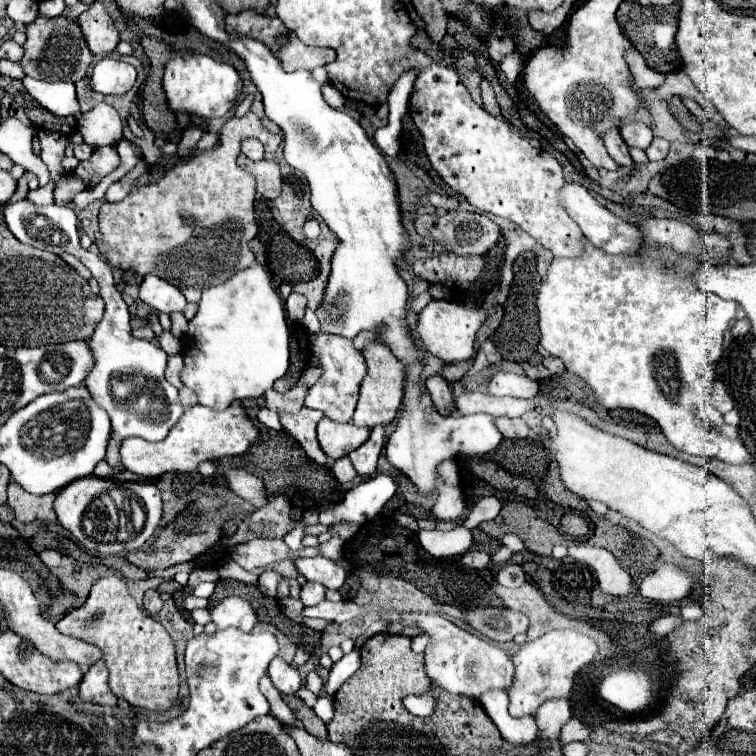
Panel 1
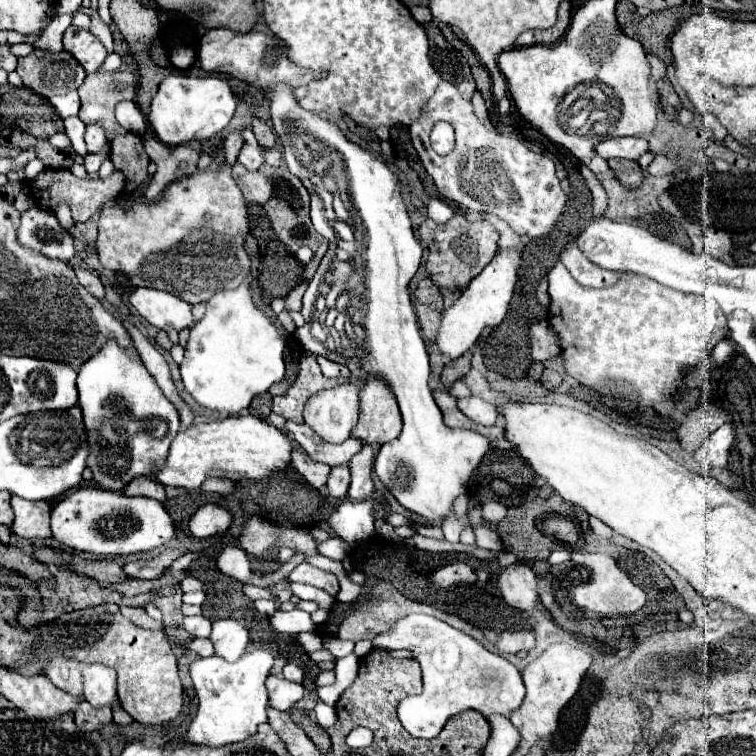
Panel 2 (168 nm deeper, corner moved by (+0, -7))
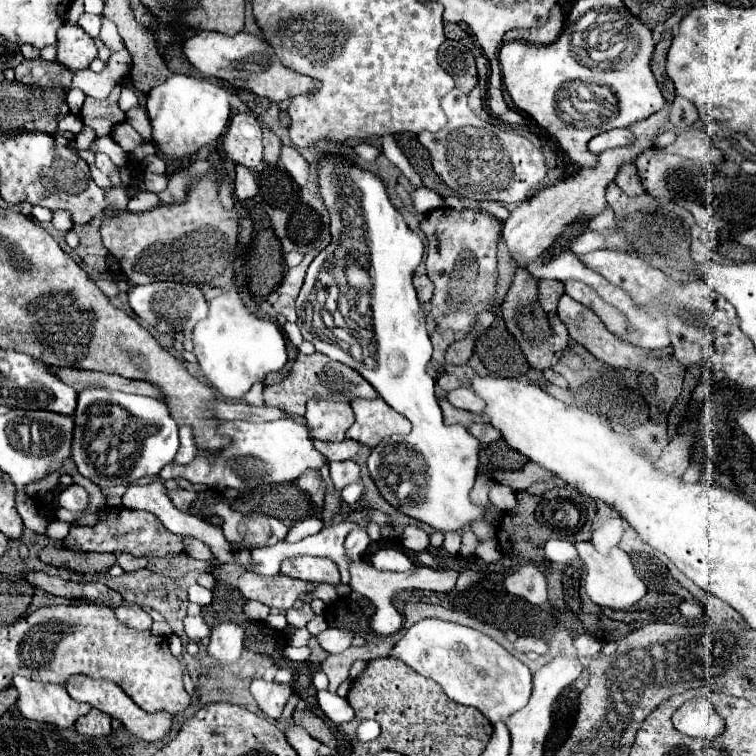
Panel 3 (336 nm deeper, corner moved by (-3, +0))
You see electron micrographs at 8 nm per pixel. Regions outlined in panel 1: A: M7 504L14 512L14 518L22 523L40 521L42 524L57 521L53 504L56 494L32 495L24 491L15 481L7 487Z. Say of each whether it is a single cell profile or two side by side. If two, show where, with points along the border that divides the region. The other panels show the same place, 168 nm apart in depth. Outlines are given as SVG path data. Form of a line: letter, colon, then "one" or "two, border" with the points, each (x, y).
A: one

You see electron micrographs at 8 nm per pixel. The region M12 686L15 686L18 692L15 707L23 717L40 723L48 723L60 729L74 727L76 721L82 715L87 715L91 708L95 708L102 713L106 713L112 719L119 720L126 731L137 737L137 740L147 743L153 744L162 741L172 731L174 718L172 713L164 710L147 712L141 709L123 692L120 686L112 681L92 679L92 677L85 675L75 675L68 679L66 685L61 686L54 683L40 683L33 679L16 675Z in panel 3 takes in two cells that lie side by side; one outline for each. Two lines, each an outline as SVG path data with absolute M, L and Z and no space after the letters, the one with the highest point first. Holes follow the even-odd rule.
M16 675L12 686L18 692L16 708L26 719L48 723L60 729L74 727L82 715L91 711L88 703L78 703L70 697L65 686L40 683Z
M75 675L68 679L65 689L69 693L70 697L78 703L88 703L90 708L95 708L106 713L112 719L117 719L125 727L126 731L132 733L137 740L141 740L147 743L156 743L162 741L168 737L168 733L172 731L173 718L172 713L167 711L155 711L147 712L141 709L134 701L130 699L126 693L123 692L120 686L112 681L92 679L85 675Z

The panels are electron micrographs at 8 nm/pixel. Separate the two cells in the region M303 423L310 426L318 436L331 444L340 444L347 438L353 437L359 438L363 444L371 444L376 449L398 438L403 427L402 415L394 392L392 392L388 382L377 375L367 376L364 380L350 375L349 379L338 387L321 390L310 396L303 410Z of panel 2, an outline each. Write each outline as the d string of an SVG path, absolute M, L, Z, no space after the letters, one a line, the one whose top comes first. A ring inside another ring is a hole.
M350 375L338 387L321 390L310 396L303 410L303 423L310 426L318 436L331 444L340 444L351 437L359 417L359 398L363 388L362 380Z
M367 376L362 383L359 417L351 437L377 449L398 438L403 427L402 415L394 392L384 378Z

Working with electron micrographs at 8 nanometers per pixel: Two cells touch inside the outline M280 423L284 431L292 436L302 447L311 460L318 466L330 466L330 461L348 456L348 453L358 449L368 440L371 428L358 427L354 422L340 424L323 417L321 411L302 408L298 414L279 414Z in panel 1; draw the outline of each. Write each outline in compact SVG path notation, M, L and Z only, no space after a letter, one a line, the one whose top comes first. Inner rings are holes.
M304 406L298 414L279 414L279 418L283 430L299 443L311 462L322 467L330 466L330 459L320 450L317 441L316 429L323 419L321 411Z
M323 417L316 429L320 450L333 461L358 449L368 440L371 428L358 427L354 422L340 424Z

